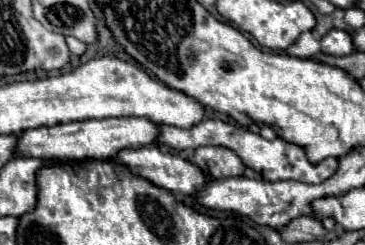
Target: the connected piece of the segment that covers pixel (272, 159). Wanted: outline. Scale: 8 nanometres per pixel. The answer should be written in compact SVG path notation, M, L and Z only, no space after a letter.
M206 119L190 129L180 129L180 127L172 127L172 125L162 125L160 127L160 137L158 143L170 149L196 149L202 145L220 145L220 147L228 147L234 153L238 153L238 157L244 161L246 167L254 169L256 173L260 173L266 181L302 181L302 183L322 183L328 177L334 175L336 167L338 167L338 159L328 157L316 165L312 165L306 159L306 153L300 145L288 143L284 139L274 139L274 141L266 141L264 137L248 131L246 127L236 127L230 123L224 123L220 119Z

